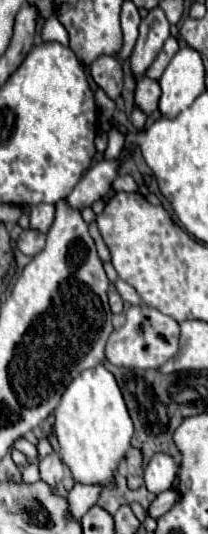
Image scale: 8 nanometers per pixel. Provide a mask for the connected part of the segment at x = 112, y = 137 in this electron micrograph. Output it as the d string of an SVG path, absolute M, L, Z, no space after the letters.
M112 130L108 134L108 141L108 148L104 152L104 160L114 160L114 158L118 158L118 154L120 154L120 150L124 146L124 134L118 132L118 130Z

